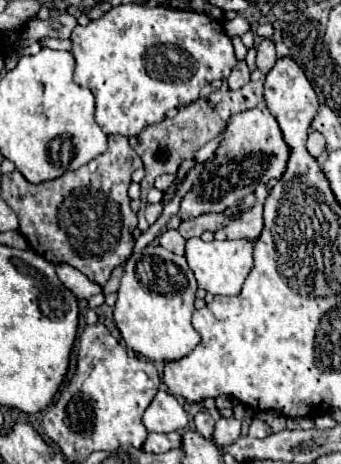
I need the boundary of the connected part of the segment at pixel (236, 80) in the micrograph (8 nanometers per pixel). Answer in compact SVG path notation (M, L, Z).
M240 60L240 62L232 68L232 74L228 76L228 86L230 86L232 90L238 90L238 88L242 88L248 80L250 80L248 66L246 66L244 60Z

